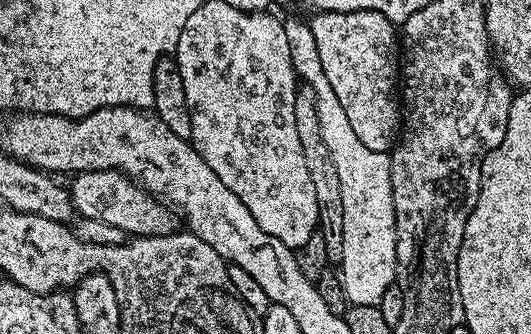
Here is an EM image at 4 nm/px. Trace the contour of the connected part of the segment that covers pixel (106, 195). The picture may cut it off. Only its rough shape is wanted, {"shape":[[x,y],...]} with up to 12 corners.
{"shape":[[120,171],[71,179],[79,217],[171,235],[177,212]]}

